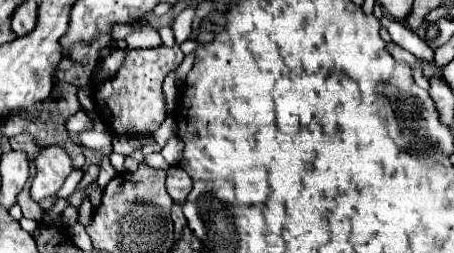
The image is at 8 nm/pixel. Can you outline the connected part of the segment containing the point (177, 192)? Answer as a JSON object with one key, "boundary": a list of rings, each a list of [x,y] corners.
{"boundary":[[[171,166],[169,172],[167,172],[167,192],[169,192],[169,196],[175,202],[185,204],[185,200],[189,196],[189,188],[191,188],[189,174],[185,174],[179,166]]]}

